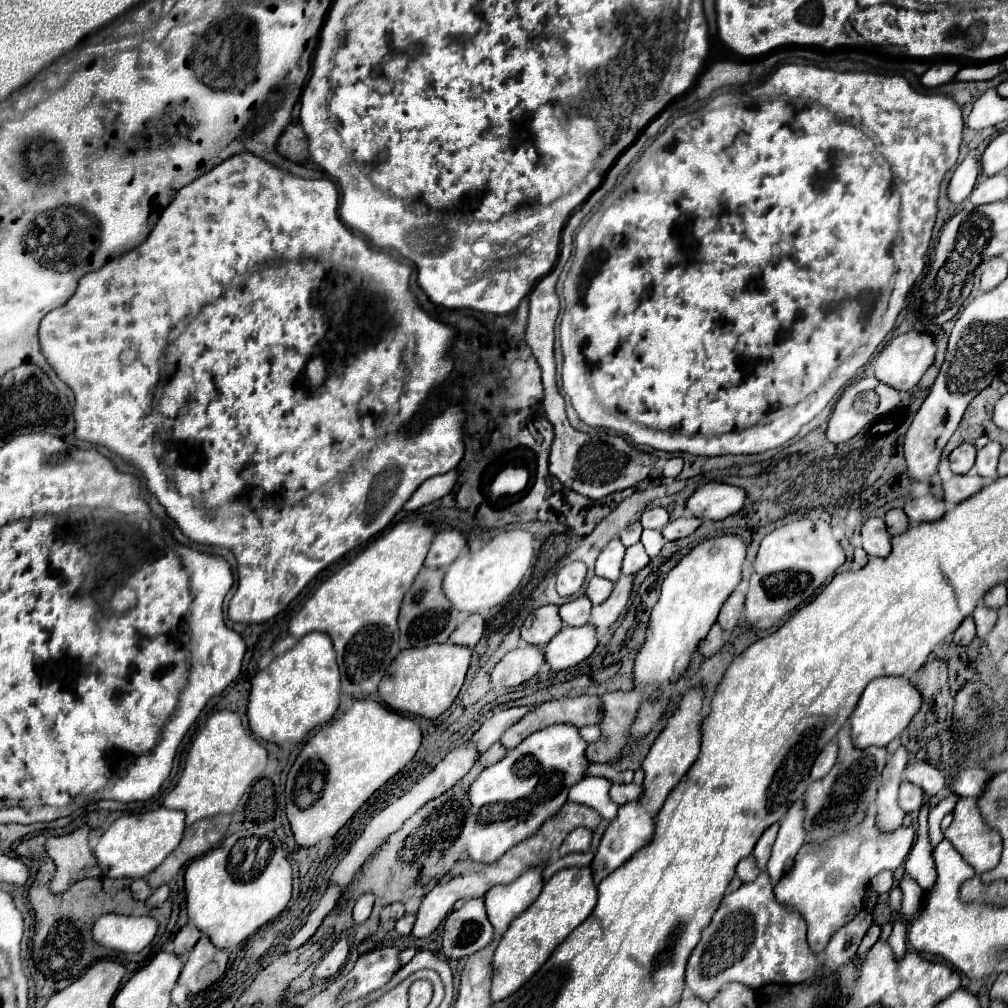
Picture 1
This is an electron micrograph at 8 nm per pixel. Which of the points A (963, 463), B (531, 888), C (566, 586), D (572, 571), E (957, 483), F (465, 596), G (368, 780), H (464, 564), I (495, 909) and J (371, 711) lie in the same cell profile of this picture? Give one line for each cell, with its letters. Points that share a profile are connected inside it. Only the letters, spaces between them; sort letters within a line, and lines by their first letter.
A
B I
C D
E
F H
G J

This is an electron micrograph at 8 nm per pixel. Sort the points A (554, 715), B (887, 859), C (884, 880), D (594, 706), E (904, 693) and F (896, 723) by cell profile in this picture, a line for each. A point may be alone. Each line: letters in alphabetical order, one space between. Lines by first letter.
A D
B
C
E F

